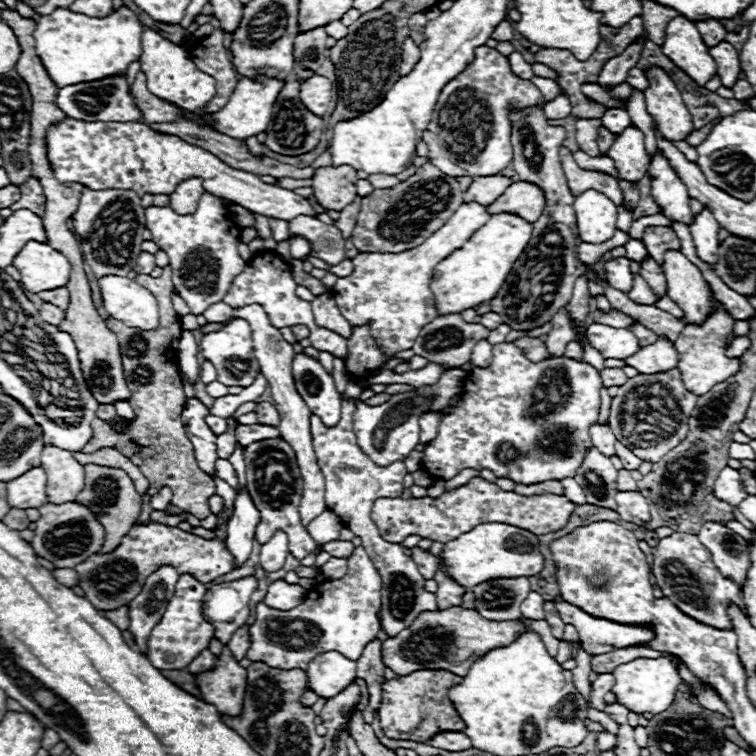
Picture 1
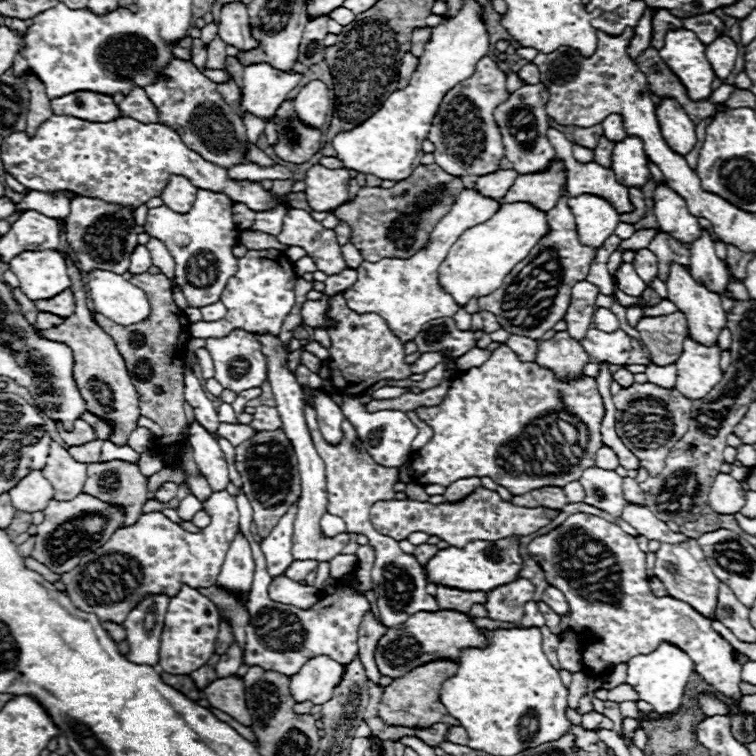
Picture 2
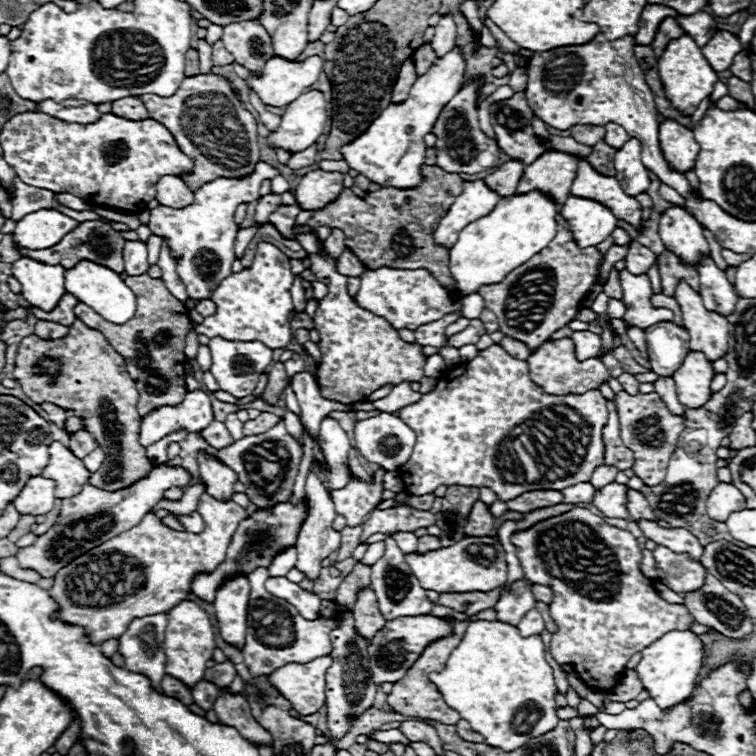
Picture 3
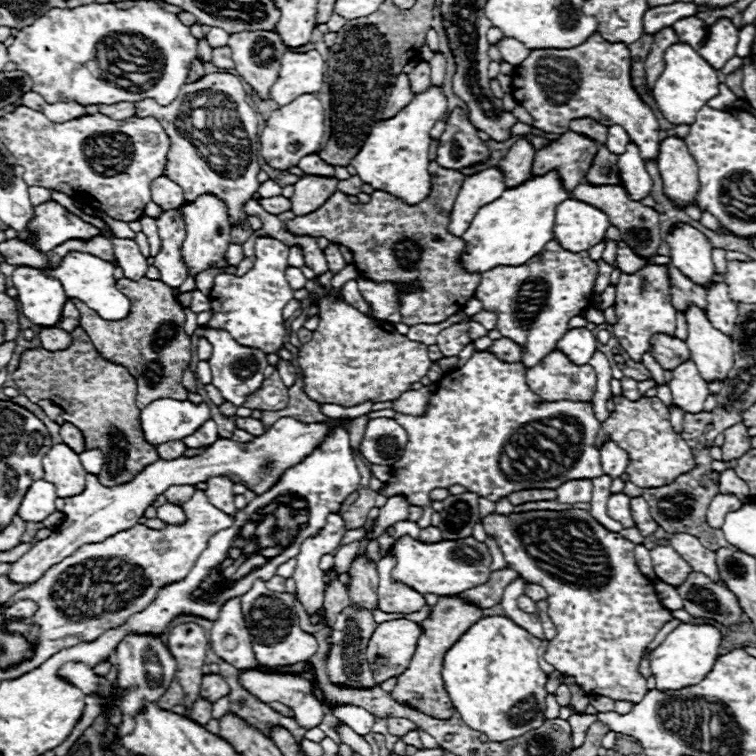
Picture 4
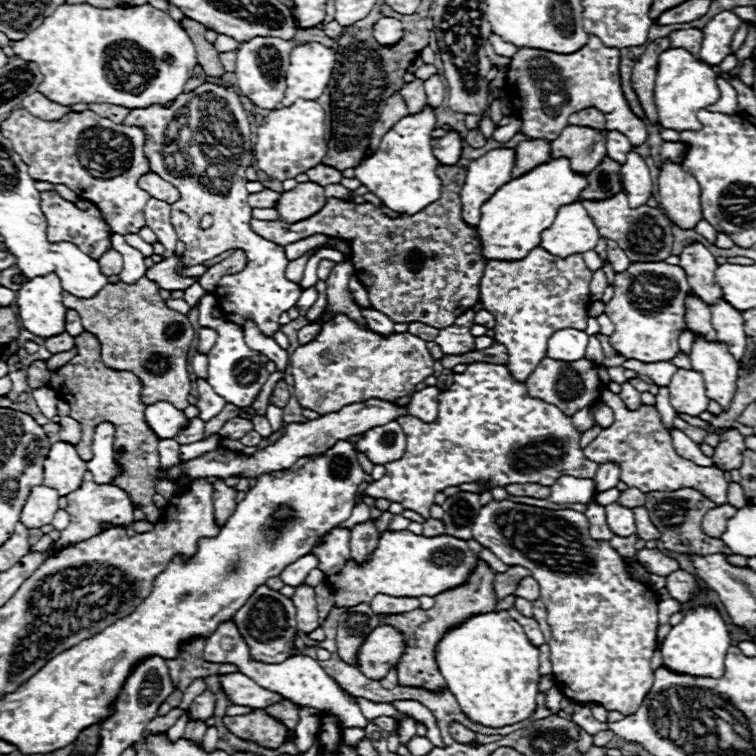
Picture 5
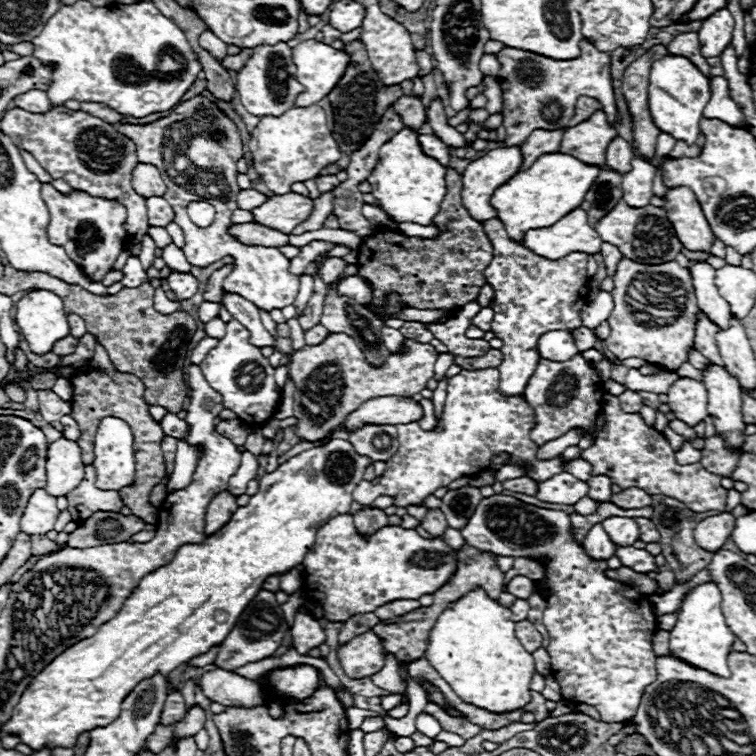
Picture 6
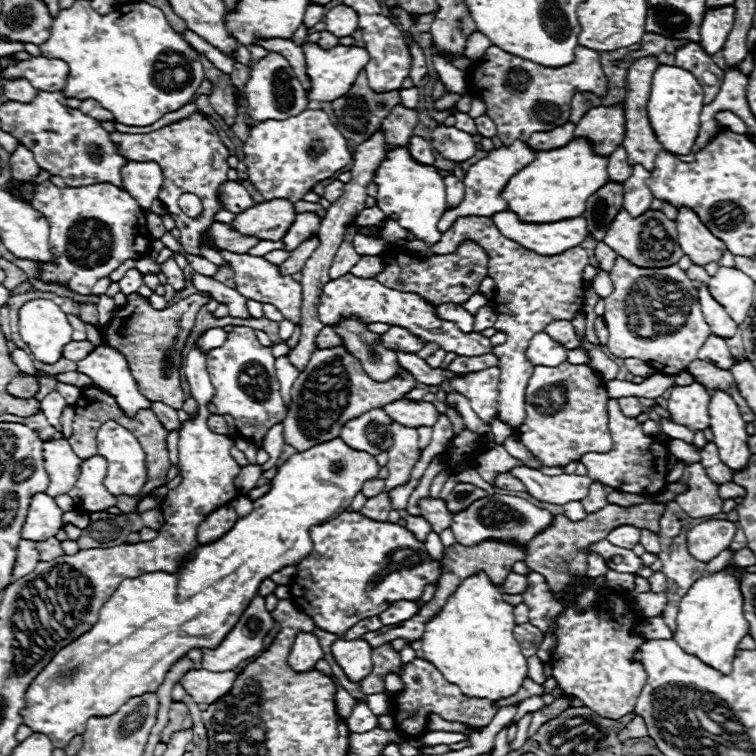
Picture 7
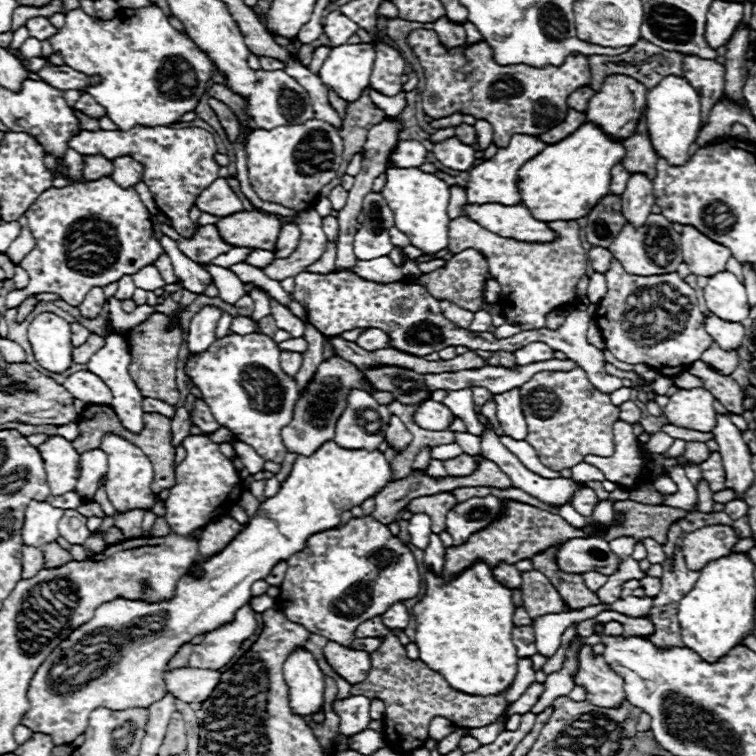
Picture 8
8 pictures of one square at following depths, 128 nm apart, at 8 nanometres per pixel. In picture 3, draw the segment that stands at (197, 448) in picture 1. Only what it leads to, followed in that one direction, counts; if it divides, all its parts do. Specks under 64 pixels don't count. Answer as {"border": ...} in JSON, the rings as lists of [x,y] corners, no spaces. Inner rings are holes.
{"border":[[[198,452],[198,470],[200,470],[200,480],[206,484],[206,492],[218,500],[228,500],[232,498],[232,484],[236,482],[234,470],[228,466],[222,466],[216,456],[208,452]]]}

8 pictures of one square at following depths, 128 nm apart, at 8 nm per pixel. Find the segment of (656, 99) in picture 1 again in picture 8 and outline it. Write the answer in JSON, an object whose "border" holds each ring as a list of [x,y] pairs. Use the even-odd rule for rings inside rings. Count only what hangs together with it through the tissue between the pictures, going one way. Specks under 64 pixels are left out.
{"border":[[[684,226],[680,246],[684,262],[698,276],[714,276],[716,272],[722,272],[726,260],[732,256],[726,246],[706,238],[702,232],[694,230],[694,226]]]}

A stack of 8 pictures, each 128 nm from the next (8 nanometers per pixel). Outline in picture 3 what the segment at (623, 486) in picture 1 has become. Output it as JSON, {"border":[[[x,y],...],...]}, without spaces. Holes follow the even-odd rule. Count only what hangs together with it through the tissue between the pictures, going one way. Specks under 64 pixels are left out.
{"border":[[[628,488],[628,512],[630,512],[630,518],[632,520],[638,520],[638,518],[654,518],[654,512],[650,510],[650,504],[648,500],[634,488]]]}

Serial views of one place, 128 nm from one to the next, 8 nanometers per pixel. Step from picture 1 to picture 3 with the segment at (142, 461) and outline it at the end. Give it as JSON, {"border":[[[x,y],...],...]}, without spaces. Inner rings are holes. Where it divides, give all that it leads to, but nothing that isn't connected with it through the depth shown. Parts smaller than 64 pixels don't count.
{"border":[[[148,274],[140,276],[126,276],[124,282],[134,290],[138,296],[138,314],[118,326],[106,322],[100,314],[90,310],[90,306],[78,302],[74,308],[76,316],[90,328],[100,330],[104,338],[122,354],[128,366],[128,374],[134,378],[140,400],[138,400],[138,410],[140,416],[146,416],[158,406],[178,406],[186,394],[186,384],[184,384],[184,344],[186,344],[186,334],[190,330],[190,318],[188,318],[188,308],[180,304],[168,290],[162,278],[150,278]],[[42,404],[42,408],[48,412],[48,420],[50,420],[50,422],[54,422],[54,424],[56,424],[60,430],[64,430],[66,434],[72,434],[72,432],[66,430],[66,418],[68,418],[68,414],[66,414],[64,408],[58,408],[56,404]]]}

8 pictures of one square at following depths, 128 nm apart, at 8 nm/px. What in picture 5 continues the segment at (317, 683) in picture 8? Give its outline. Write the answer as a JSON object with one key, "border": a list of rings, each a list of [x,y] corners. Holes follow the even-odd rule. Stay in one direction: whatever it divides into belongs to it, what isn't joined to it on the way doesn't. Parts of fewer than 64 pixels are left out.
{"border":[[[304,582],[296,588],[296,594],[292,596],[292,602],[296,606],[296,622],[298,630],[312,632],[320,626],[318,622],[318,608],[316,608],[316,592],[314,588],[306,586]]]}

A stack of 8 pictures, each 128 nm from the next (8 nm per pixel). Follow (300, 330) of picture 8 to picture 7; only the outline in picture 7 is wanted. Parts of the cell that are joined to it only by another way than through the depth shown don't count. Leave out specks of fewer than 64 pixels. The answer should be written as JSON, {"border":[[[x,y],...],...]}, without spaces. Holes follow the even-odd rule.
{"border":[[[218,250],[218,254],[230,264],[230,268],[234,270],[234,284],[236,290],[248,298],[248,300],[256,300],[256,302],[264,302],[264,304],[274,304],[284,318],[290,318],[292,322],[300,322],[300,302],[302,302],[302,286],[300,282],[296,282],[292,276],[282,276],[280,268],[272,262],[268,262],[262,256],[250,256],[250,254],[234,254],[230,250]]]}

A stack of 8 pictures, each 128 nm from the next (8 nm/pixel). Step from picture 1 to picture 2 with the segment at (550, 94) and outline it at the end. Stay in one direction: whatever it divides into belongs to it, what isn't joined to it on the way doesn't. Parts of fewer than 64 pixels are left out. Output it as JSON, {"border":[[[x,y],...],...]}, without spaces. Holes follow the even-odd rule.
{"border":[[[538,82],[538,84],[518,88],[504,104],[500,104],[494,110],[494,118],[500,126],[502,142],[506,150],[504,156],[514,164],[514,170],[518,174],[528,174],[528,172],[534,174],[538,170],[546,170],[546,166],[550,166],[550,162],[556,158],[554,148],[546,138],[546,130],[550,128],[548,124],[550,118],[544,114],[546,102],[548,102],[548,92],[542,86],[542,82]],[[562,190],[554,210],[546,212],[550,232],[538,240],[538,246],[534,246],[534,250],[530,250],[530,254],[522,262],[518,262],[518,266],[514,266],[514,270],[504,278],[500,290],[488,294],[486,298],[478,298],[480,310],[492,312],[498,318],[500,326],[510,334],[540,340],[544,332],[552,330],[552,326],[564,318],[570,306],[572,286],[580,280],[586,280],[588,276],[594,250],[580,244],[568,200],[568,192]]]}

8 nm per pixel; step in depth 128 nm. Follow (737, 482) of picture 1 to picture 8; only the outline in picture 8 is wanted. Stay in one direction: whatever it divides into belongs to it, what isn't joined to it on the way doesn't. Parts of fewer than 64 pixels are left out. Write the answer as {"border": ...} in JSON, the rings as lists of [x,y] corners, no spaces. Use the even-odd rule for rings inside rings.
{"border":[[[712,524],[698,528],[686,534],[682,542],[686,566],[690,570],[702,570],[708,562],[728,556],[736,542],[738,542],[738,534],[732,526]]]}

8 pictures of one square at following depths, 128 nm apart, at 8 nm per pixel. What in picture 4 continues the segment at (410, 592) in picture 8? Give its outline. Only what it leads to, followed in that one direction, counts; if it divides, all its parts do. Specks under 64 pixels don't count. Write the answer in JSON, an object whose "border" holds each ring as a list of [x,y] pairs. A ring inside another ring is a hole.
{"border":[[[404,536],[392,546],[392,552],[396,554],[394,578],[400,582],[406,582],[420,594],[430,592],[438,596],[454,596],[474,586],[486,584],[486,580],[490,580],[490,574],[492,574],[490,570],[492,556],[488,552],[488,546],[484,542],[478,542],[474,536],[458,540],[458,542],[442,540],[438,544],[424,544]]]}

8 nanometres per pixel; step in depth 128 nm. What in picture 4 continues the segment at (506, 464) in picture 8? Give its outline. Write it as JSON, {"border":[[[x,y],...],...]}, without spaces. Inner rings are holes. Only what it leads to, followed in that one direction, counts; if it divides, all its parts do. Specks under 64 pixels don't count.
{"border":[[[570,480],[564,482],[558,490],[560,504],[574,504],[574,502],[590,502],[592,498],[592,482],[590,480]]]}

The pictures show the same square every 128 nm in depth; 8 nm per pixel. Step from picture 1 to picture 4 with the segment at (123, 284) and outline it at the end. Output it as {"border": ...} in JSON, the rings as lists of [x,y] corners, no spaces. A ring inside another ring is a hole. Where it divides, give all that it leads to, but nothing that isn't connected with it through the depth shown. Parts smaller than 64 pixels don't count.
{"border":[[[70,252],[58,268],[50,268],[50,270],[46,270],[46,272],[52,272],[52,276],[62,282],[62,286],[64,286],[68,298],[78,298],[78,300],[82,300],[86,306],[90,306],[94,312],[98,312],[102,318],[106,318],[106,320],[122,320],[122,318],[126,318],[126,316],[130,314],[130,300],[116,288],[114,266],[112,266],[110,262],[100,260],[100,258],[96,258],[96,256],[92,256],[92,254],[86,254],[86,252]]]}

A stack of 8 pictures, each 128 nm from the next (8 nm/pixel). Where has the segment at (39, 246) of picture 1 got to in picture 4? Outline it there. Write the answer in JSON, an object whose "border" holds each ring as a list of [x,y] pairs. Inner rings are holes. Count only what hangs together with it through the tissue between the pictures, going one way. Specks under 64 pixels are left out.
{"border":[[[16,266],[12,274],[14,288],[18,290],[18,304],[22,314],[38,326],[56,326],[62,314],[62,306],[68,300],[62,284],[30,266]]]}

